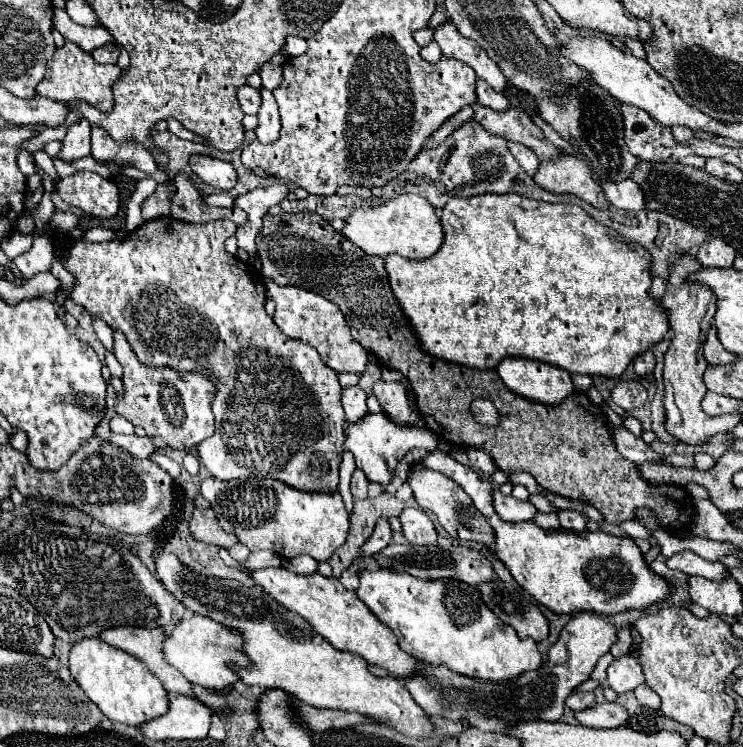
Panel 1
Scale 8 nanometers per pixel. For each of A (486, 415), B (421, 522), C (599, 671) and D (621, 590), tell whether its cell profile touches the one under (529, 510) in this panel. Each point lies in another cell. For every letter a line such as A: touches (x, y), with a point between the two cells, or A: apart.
A: apart
B: apart
C: apart
D: touches (499, 514)

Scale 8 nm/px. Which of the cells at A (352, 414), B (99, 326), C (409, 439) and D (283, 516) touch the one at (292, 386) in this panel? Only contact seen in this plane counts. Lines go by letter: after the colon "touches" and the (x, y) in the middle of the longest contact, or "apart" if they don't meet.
A: touches (342, 406)
B: touches (104, 321)
C: touches (345, 435)
D: touches (273, 479)

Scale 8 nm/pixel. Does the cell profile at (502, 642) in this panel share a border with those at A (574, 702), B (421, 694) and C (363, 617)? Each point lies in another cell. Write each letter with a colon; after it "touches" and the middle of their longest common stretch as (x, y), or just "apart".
A: apart
B: touches (478, 678)
C: touches (386, 626)

